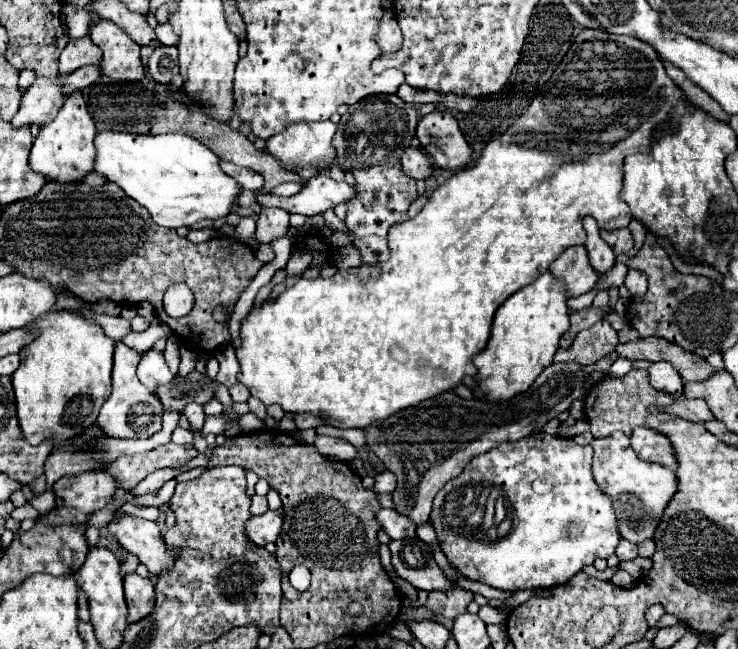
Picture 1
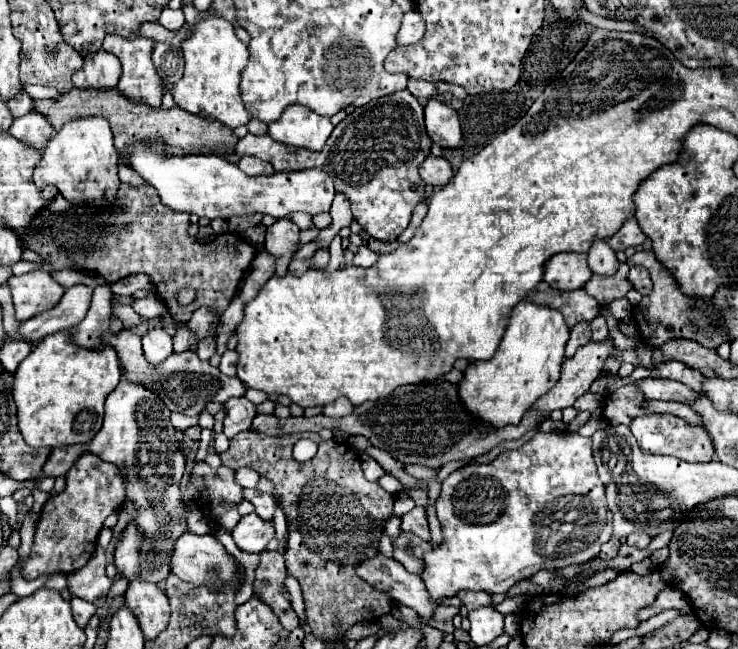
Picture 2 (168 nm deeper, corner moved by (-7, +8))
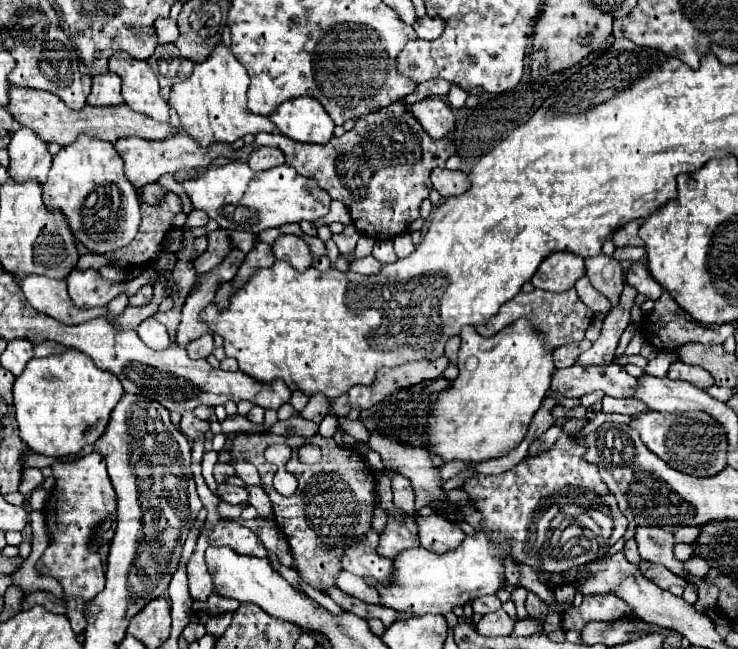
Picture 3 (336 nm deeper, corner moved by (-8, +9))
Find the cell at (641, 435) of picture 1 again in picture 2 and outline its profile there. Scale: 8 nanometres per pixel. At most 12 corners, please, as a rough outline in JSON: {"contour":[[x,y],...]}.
{"contour":[[669,414],[629,424],[649,454],[711,462],[713,440],[703,426]]}

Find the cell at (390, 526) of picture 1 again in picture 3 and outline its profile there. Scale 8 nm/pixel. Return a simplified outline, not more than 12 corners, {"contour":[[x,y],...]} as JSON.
{"contour":[[438,515],[418,517],[420,545],[450,551],[464,539],[462,529]]}

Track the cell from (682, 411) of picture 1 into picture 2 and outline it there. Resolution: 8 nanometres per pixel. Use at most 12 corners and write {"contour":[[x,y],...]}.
{"contour":[[665,378],[637,382],[647,400],[691,402],[697,392]]}

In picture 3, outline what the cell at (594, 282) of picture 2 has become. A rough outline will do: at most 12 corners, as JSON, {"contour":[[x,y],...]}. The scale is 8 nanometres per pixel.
{"contour":[[588,277],[576,283],[578,297],[604,317],[612,305],[592,287]]}

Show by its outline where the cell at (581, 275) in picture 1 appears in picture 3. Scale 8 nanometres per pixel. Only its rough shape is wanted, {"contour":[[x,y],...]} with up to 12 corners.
{"contour":[[552,253],[532,285],[568,291],[586,275],[584,259]]}

